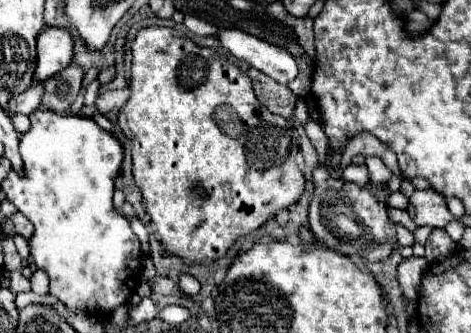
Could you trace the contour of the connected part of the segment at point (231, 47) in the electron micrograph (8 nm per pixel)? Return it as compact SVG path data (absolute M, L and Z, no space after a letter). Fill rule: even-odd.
M222 28L214 38L238 60L248 62L260 72L268 74L278 84L290 84L298 76L298 66L292 54L272 46L252 34L246 34L236 28Z

